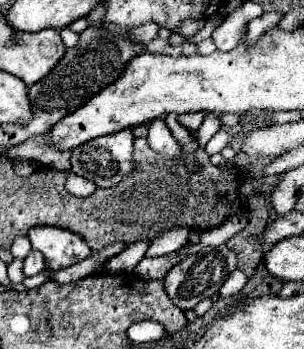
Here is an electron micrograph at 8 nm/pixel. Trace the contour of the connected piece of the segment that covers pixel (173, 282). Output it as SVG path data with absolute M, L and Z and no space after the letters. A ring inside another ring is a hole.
M221 245L221 247L205 247L203 251L183 259L179 265L175 265L163 285L165 285L165 293L169 295L169 299L183 311L187 309L193 309L197 303L201 303L203 299L209 299L211 295L215 295L221 285L227 281L227 277L237 269L237 255L227 249L227 245ZM179 285L181 285L181 293L179 293Z

